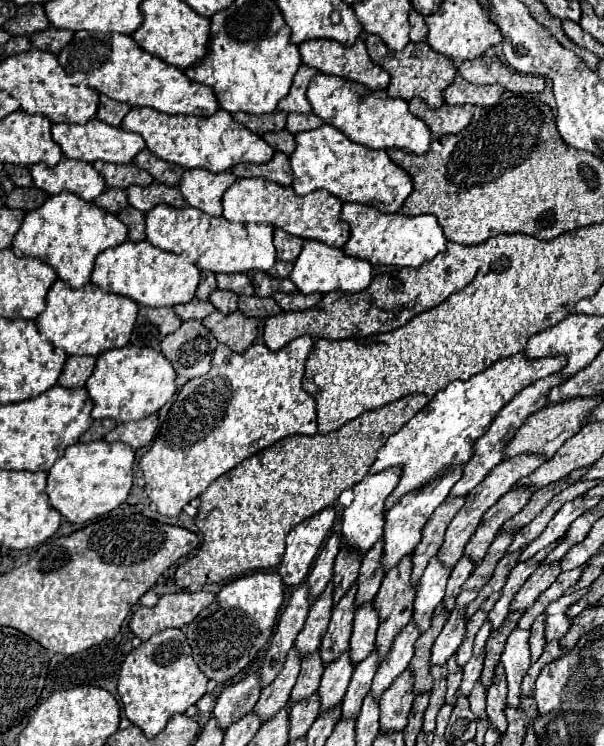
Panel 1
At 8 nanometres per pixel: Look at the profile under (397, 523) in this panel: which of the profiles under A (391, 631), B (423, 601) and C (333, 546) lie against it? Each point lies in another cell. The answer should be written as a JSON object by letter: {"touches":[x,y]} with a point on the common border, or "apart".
{"A":{"touches":[399,561]},"B":"apart","C":"apart"}

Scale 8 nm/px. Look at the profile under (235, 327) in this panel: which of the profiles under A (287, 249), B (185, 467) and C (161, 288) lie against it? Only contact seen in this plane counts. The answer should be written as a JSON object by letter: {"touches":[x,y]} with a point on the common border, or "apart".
{"A":"apart","B":{"touches":[234,350]},"C":"apart"}

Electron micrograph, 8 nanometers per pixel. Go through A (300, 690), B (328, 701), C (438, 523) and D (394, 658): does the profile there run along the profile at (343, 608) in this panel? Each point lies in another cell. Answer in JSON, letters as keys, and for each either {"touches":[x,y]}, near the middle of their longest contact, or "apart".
{"A":{"touches":[321,658]},"B":{"touches":[336,658]},"C":"apart","D":"apart"}

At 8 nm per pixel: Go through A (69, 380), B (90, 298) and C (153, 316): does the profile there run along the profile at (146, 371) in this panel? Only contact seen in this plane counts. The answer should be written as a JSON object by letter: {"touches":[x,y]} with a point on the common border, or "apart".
{"A":{"touches":[91,372]},"B":{"touches":[112,348]},"C":{"touches":[145,346]}}

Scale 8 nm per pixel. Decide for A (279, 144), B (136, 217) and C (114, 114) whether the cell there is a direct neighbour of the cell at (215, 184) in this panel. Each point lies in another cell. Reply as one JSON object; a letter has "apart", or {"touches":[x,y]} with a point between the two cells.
{"A":"apart","B":"apart","C":"apart"}

